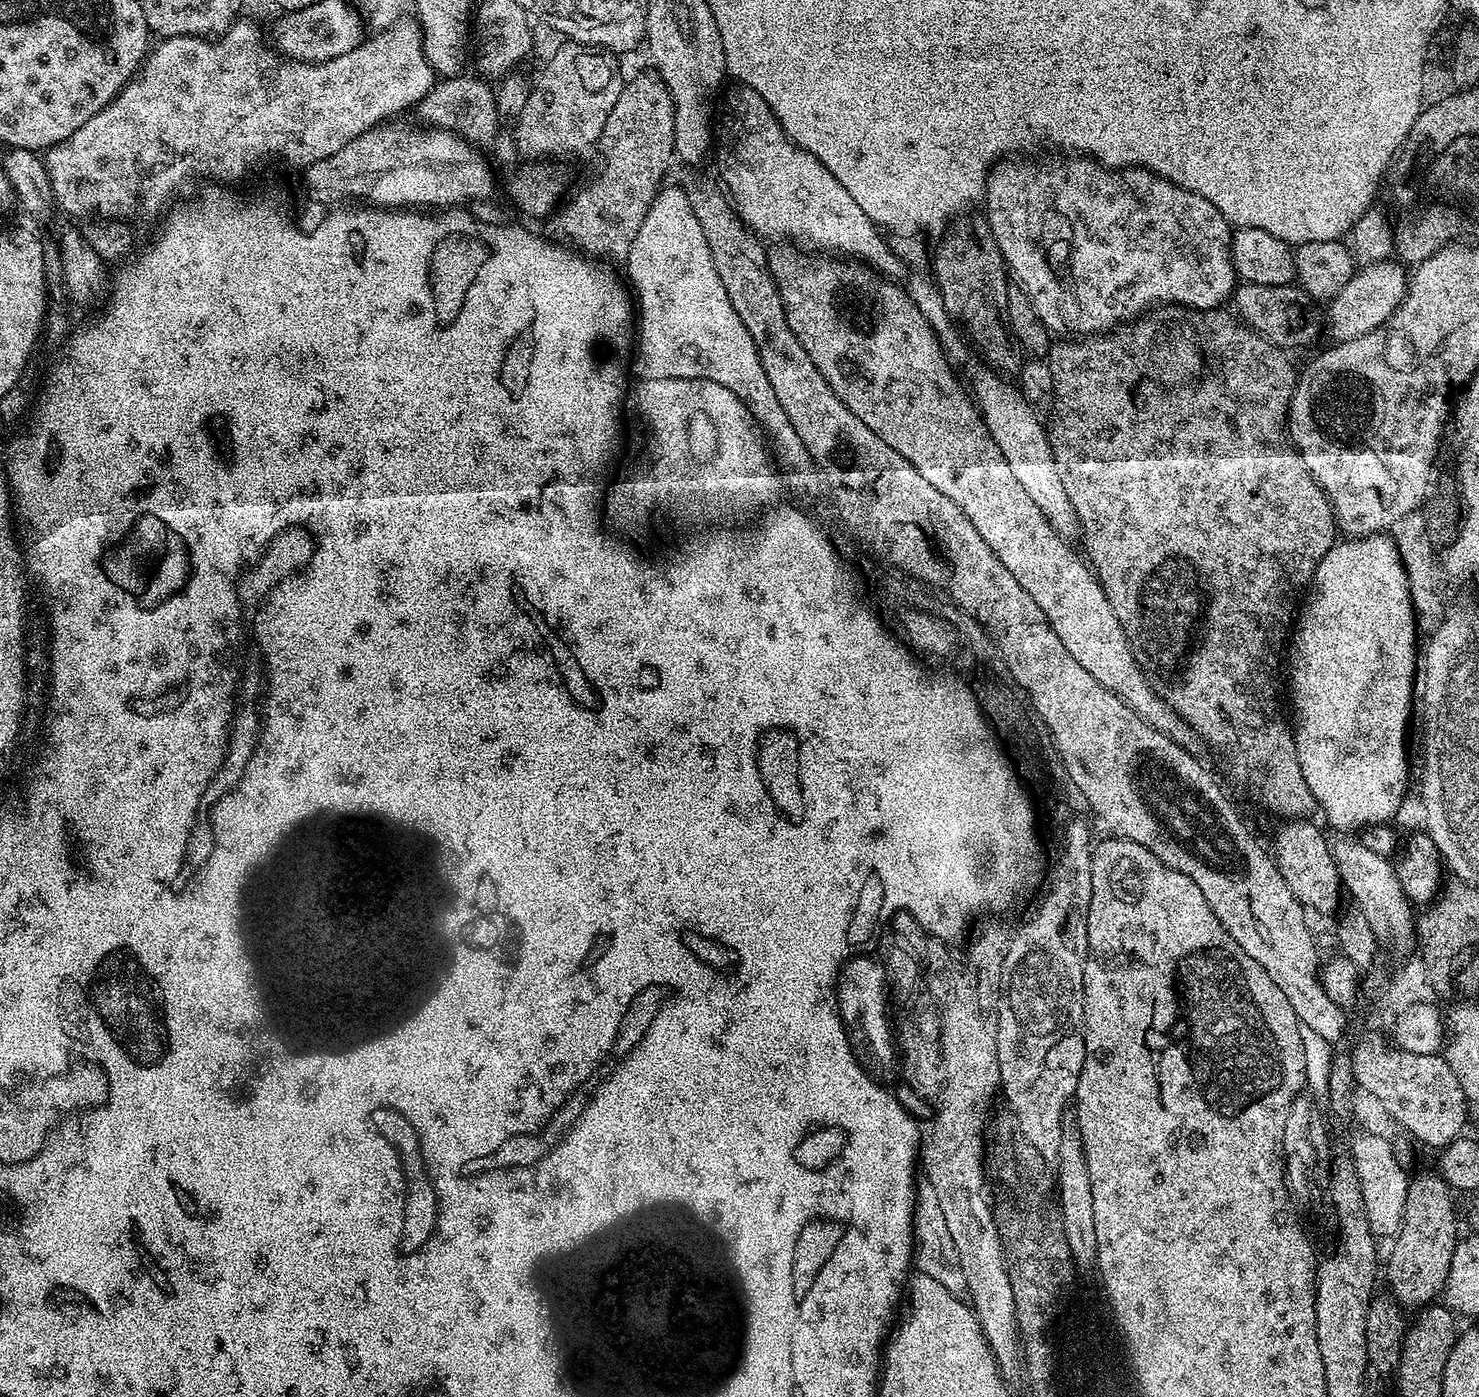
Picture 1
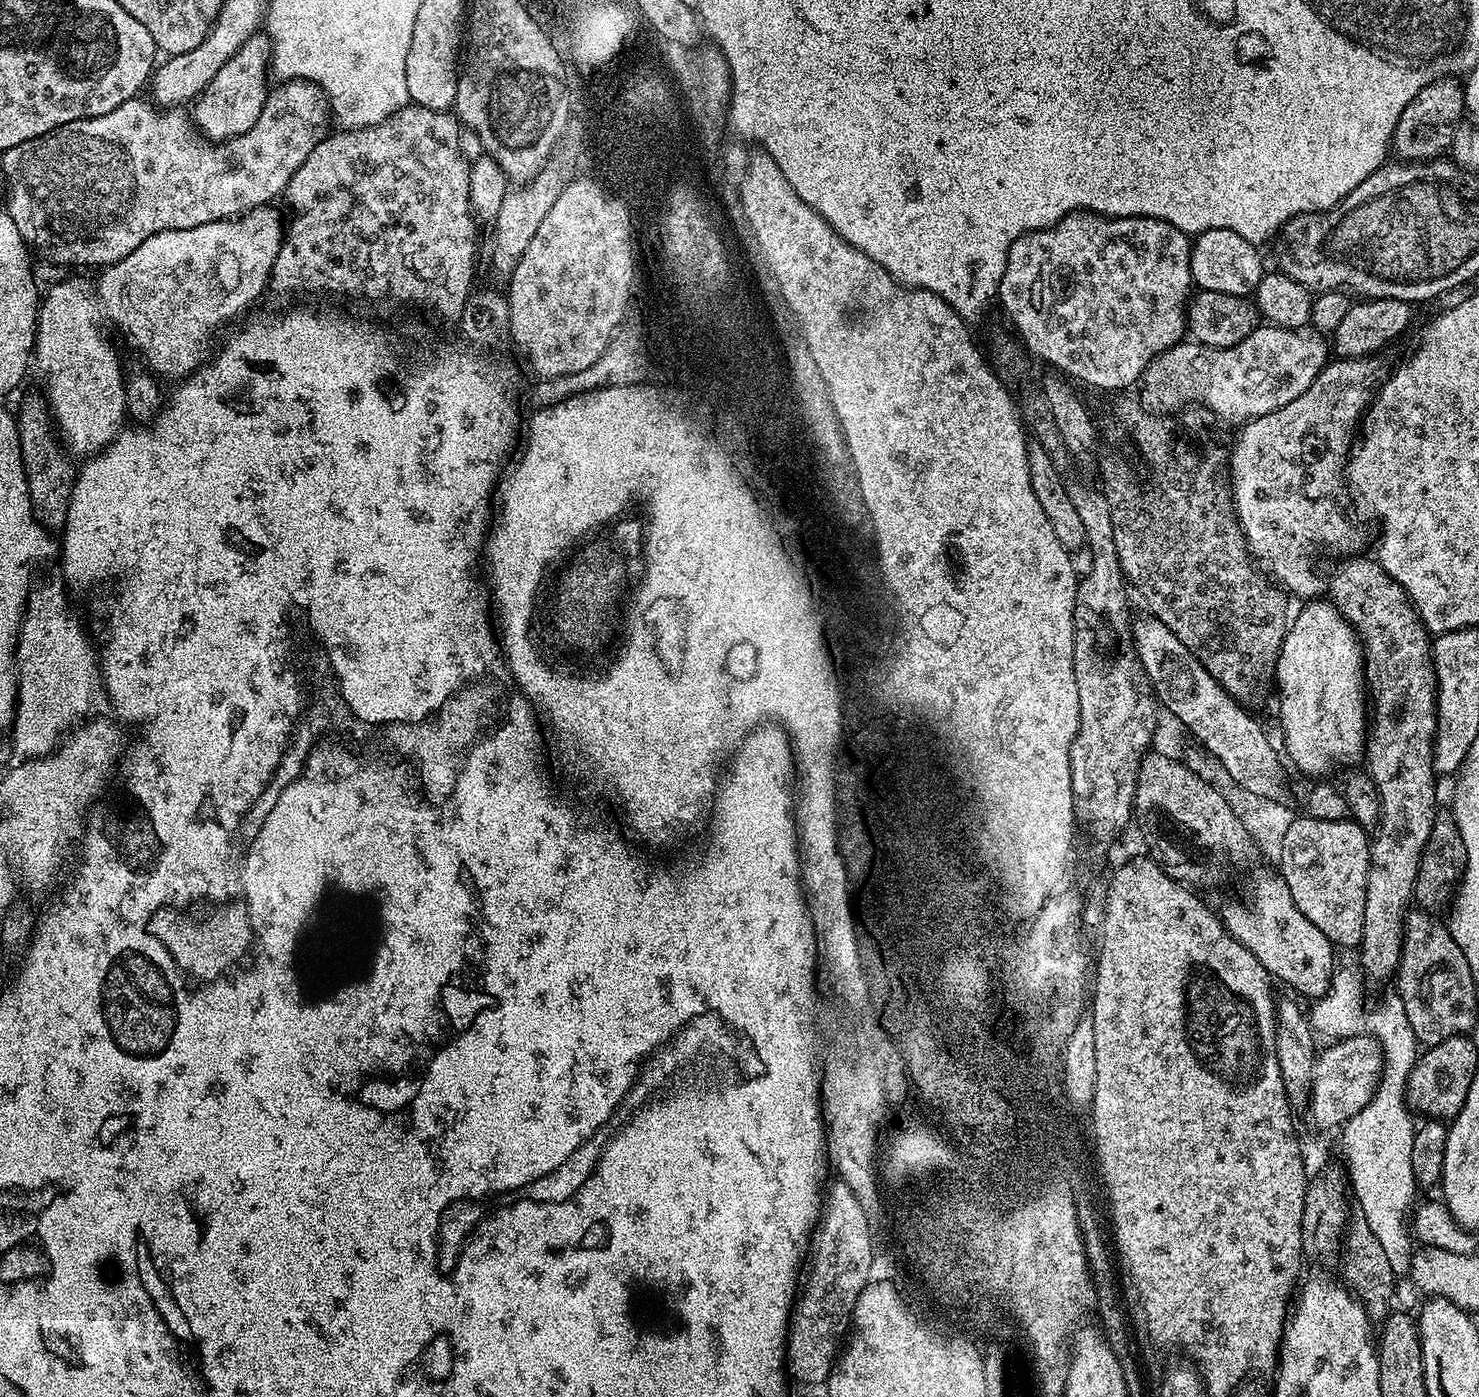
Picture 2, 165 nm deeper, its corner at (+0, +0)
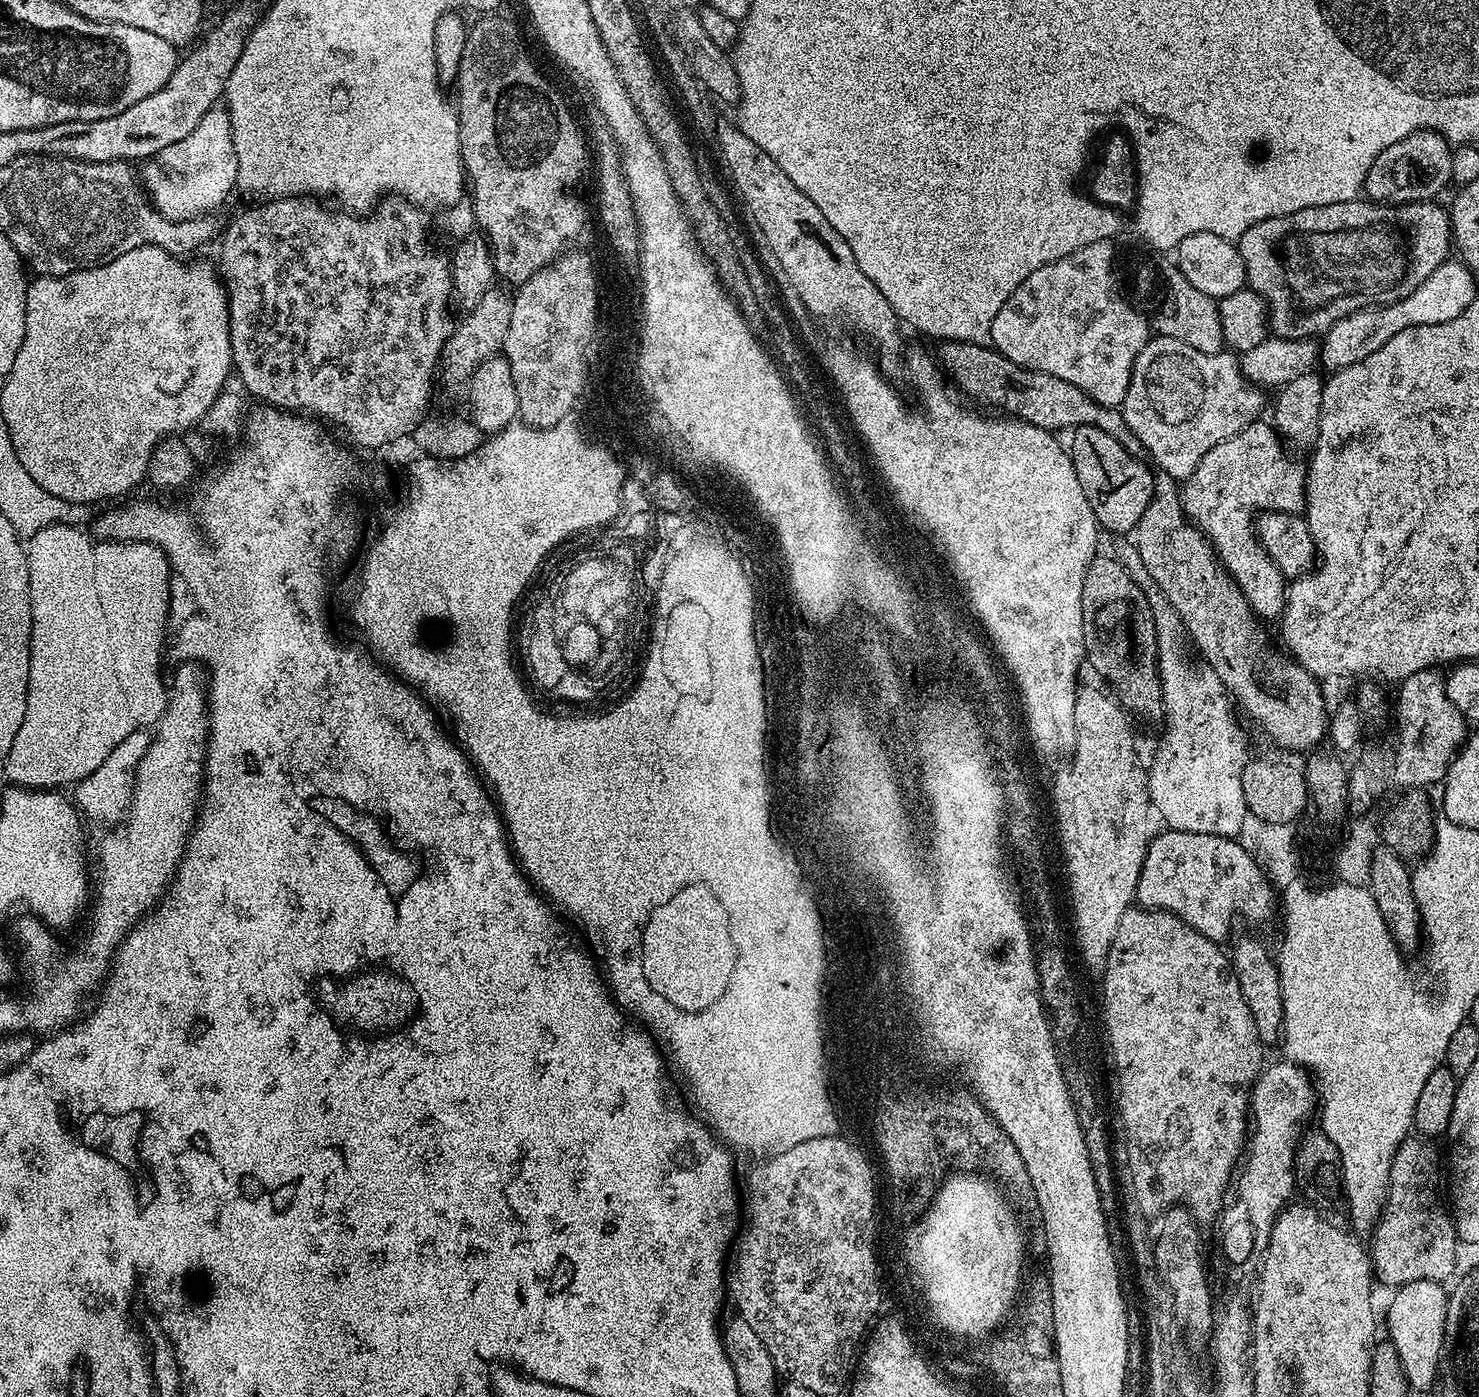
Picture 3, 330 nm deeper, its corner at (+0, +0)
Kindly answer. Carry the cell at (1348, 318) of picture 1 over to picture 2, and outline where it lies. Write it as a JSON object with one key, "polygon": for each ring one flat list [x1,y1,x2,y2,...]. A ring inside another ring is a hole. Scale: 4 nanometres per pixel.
{"polygon":[[1257,326,1246,337,1242,338,1242,342,1238,342,1229,348,1205,348,1195,342,1181,342,1175,344,1170,350,1166,350,1162,354,1158,354,1146,366,1142,377,1142,385,1152,396,1161,396,1164,399,1164,404,1168,408,1179,409,1186,404,1199,404,1211,410,1217,417,1221,416,1221,421,1224,422,1247,422,1254,420,1258,416,1265,416,1274,410,1282,410,1282,406,1286,406,1286,402,1294,402,1294,398,1298,398,1298,394,1302,394,1314,382,1314,378,1324,368,1324,365,1330,360,1330,344,1327,339,1319,331,1316,330,1301,330,1299,328,1280,328,1275,326]]}

